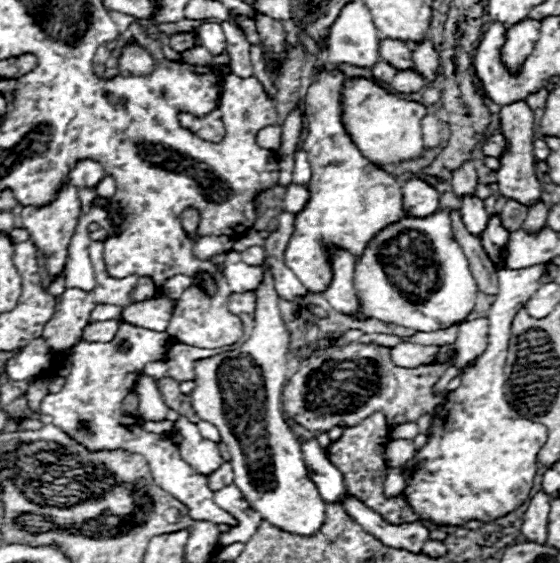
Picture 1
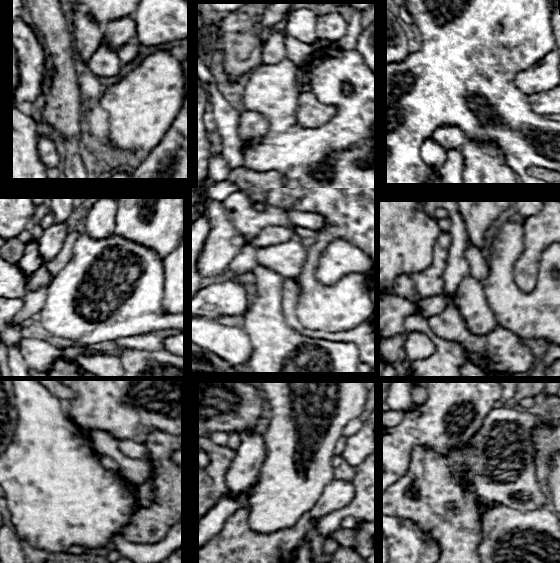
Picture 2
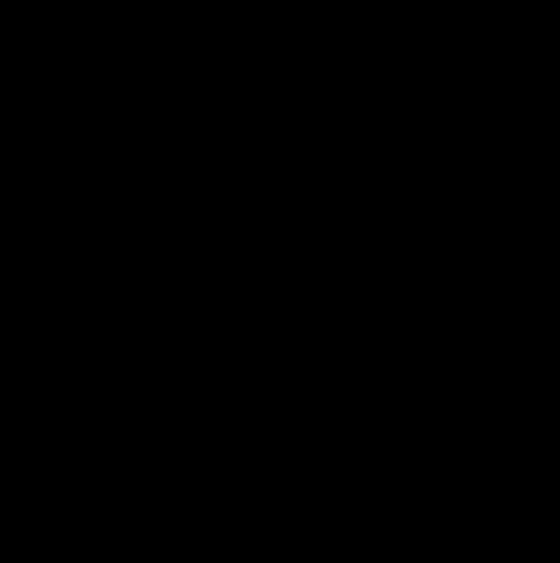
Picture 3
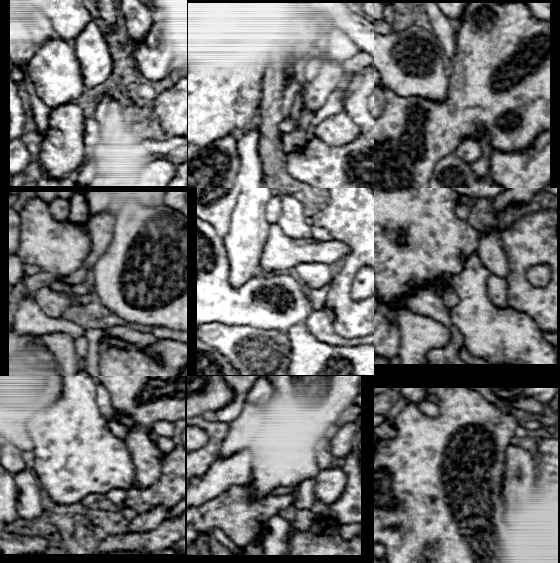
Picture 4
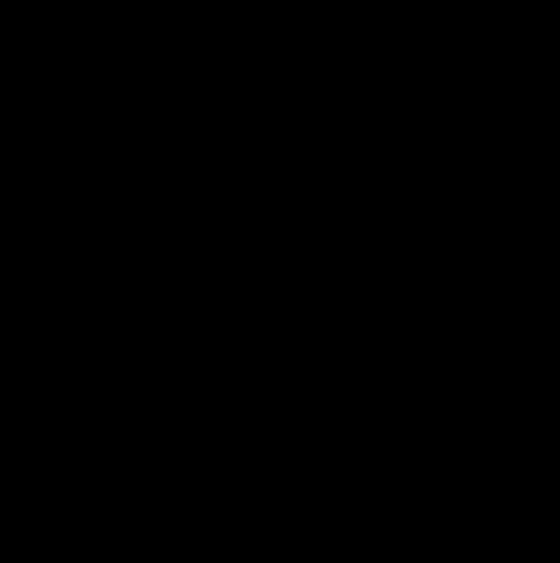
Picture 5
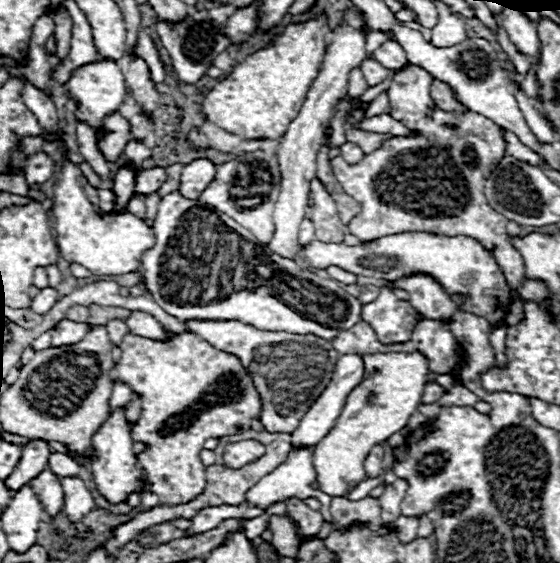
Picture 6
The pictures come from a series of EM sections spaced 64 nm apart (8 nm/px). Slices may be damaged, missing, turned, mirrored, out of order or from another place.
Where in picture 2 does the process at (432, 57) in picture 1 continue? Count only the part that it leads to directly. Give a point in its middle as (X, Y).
(87, 34)

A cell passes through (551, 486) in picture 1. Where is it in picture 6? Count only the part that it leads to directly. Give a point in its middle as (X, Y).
(63, 465)

